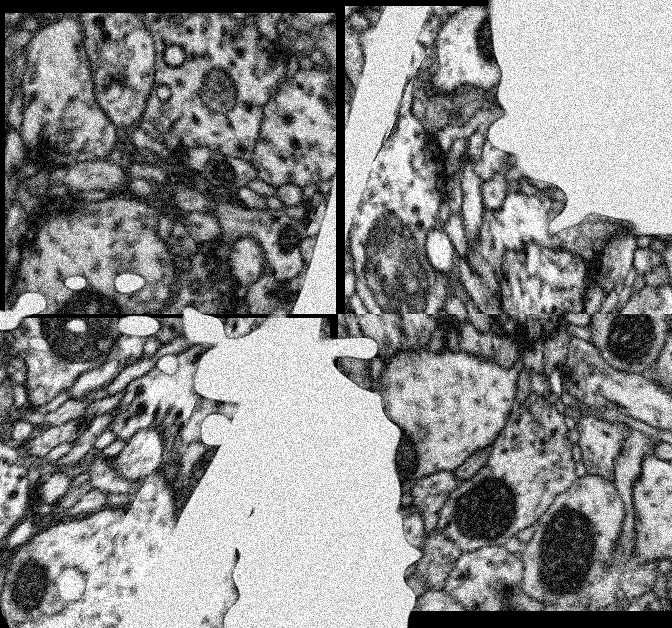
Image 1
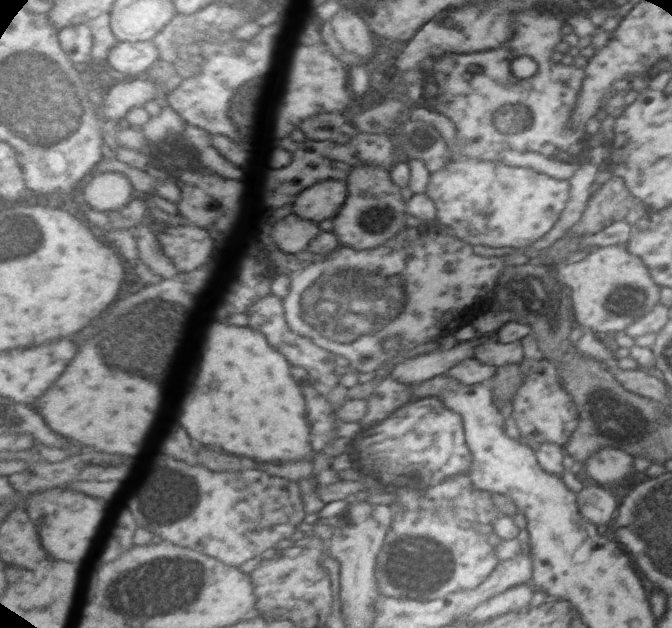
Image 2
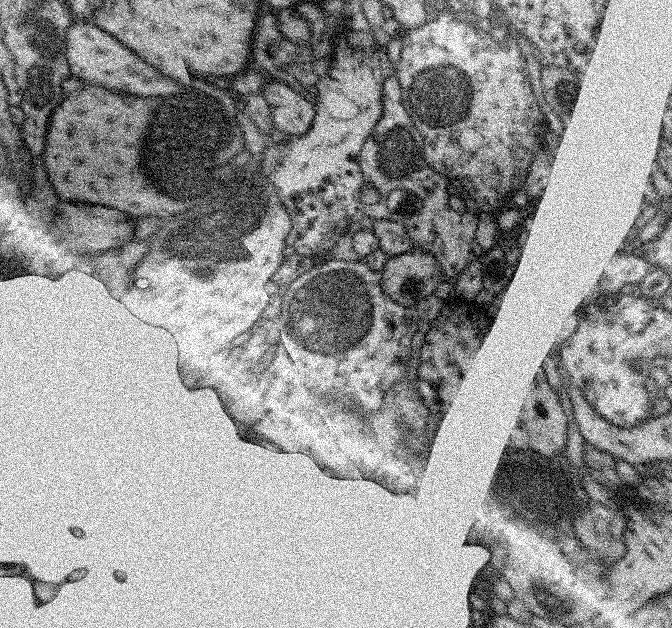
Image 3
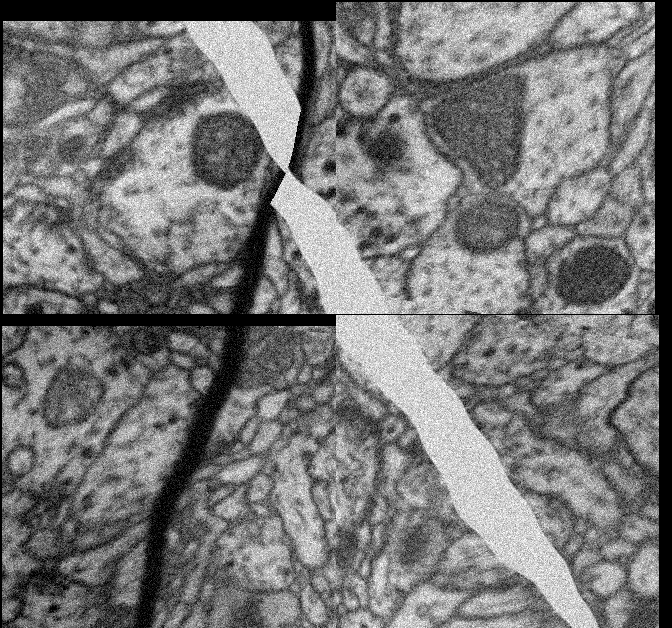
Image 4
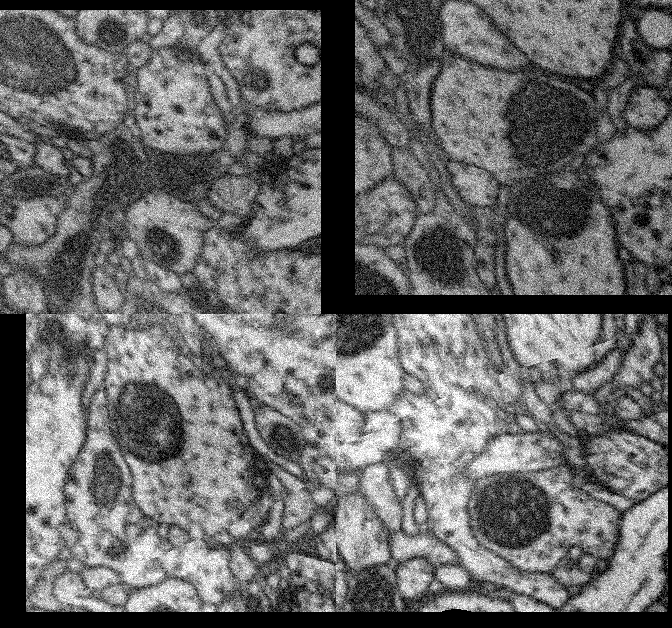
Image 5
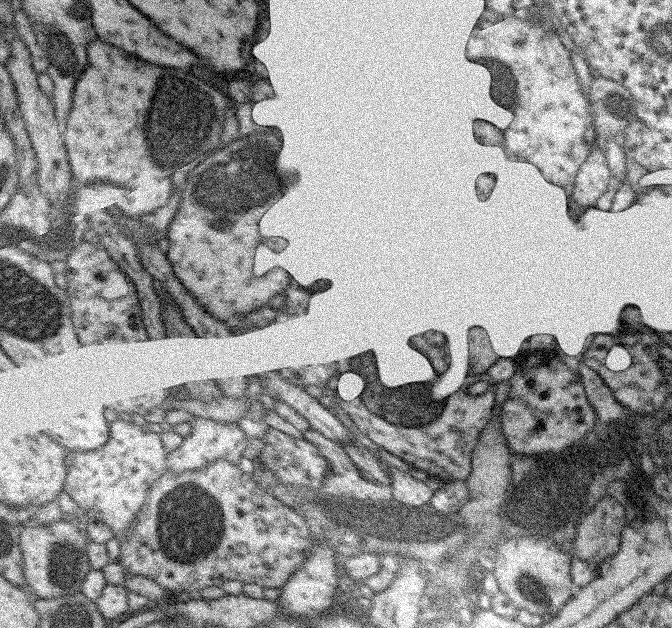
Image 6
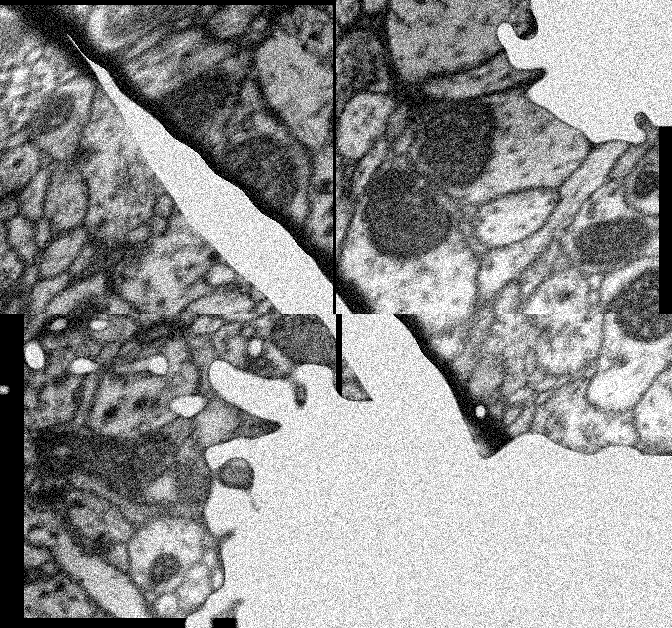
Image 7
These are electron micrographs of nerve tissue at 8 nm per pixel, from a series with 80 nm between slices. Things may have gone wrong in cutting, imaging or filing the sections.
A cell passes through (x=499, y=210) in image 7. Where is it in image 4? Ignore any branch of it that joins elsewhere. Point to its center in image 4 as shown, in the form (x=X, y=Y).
(x=572, y=201)

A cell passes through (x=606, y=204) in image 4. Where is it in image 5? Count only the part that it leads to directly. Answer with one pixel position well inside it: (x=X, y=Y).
(x=408, y=169)

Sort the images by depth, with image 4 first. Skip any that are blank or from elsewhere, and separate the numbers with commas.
4, 1, 2, 5, 3, 6, 7

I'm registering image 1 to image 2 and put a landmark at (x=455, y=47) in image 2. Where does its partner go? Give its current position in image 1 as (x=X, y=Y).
(x=138, y=96)

